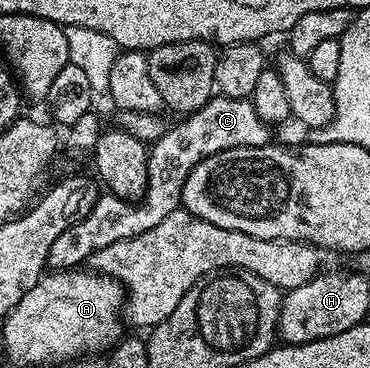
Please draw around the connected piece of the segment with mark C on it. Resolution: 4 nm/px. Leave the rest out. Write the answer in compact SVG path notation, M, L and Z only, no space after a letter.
M214 95L209 102L193 113L182 116L181 121L170 124L169 130L157 141L148 146L149 162L147 163L147 185L145 196L138 201L125 201L114 193L105 191L98 196L95 207L87 219L67 227L55 243L51 243L49 265L57 271L73 271L84 266L95 251L111 247L123 239L143 235L151 227L163 223L167 215L182 208L181 196L183 183L187 175L203 159L219 151L231 151L235 147L263 147L270 144L270 125L255 111L252 100L231 99Z

